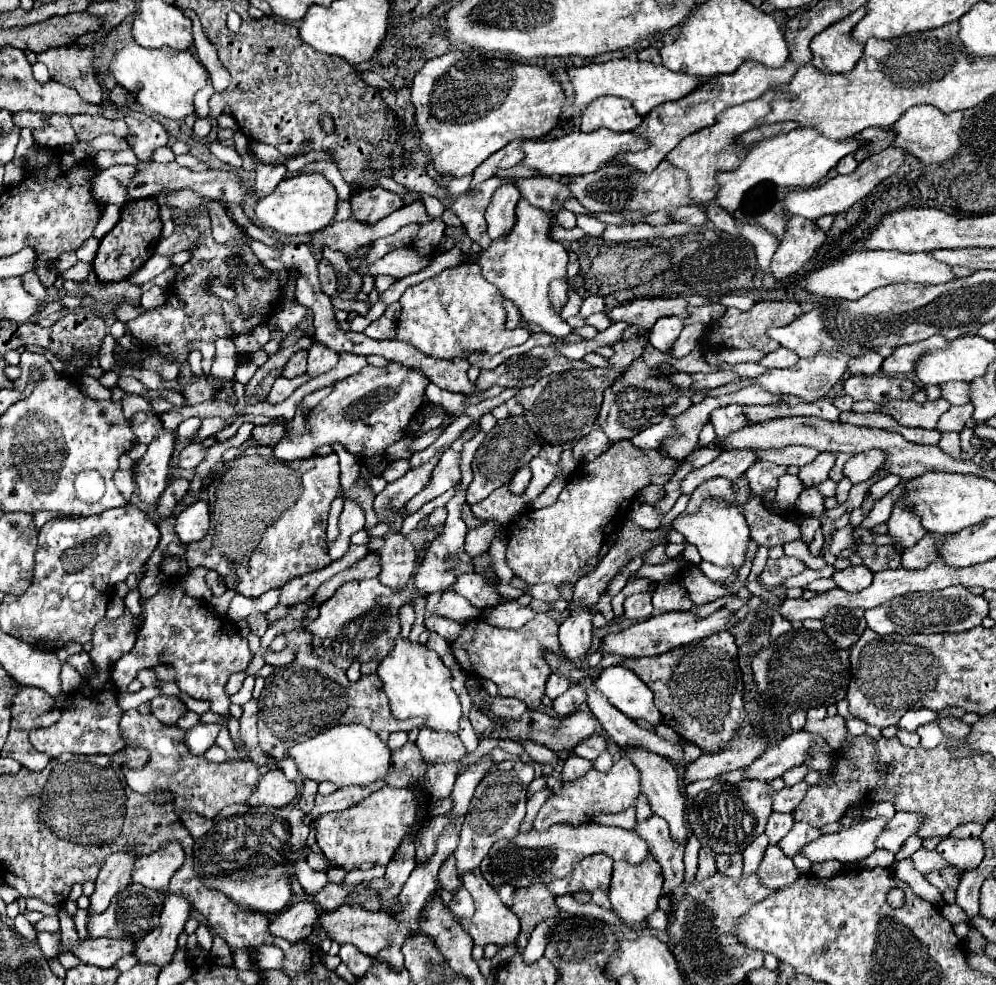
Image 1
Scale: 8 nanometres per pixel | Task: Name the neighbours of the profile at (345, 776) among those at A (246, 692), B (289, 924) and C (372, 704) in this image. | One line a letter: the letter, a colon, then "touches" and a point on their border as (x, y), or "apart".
A: apart
B: apart
C: touches (327, 729)

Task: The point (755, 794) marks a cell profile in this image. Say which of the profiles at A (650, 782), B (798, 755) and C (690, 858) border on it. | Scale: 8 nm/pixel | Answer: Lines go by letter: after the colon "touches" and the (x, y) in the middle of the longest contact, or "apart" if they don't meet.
A: touches (685, 813)
B: touches (757, 779)
C: touches (698, 839)

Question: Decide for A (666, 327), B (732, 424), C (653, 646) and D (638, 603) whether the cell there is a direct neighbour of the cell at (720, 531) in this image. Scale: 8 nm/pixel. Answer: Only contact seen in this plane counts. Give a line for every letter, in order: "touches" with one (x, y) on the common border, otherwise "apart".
A: apart
B: apart
C: apart
D: apart

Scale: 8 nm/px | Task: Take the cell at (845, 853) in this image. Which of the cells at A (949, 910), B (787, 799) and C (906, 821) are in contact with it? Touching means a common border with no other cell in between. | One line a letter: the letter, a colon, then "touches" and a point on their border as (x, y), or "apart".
A: apart
B: apart
C: touches (879, 835)

